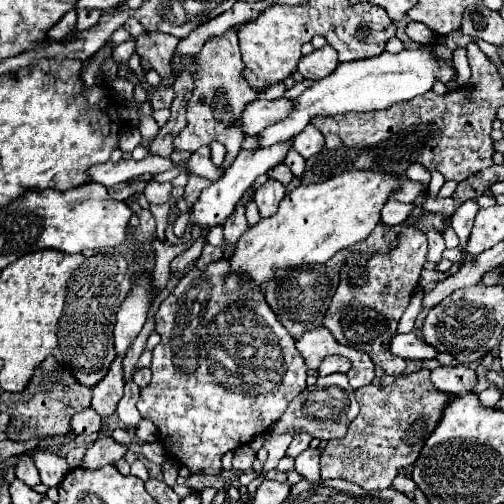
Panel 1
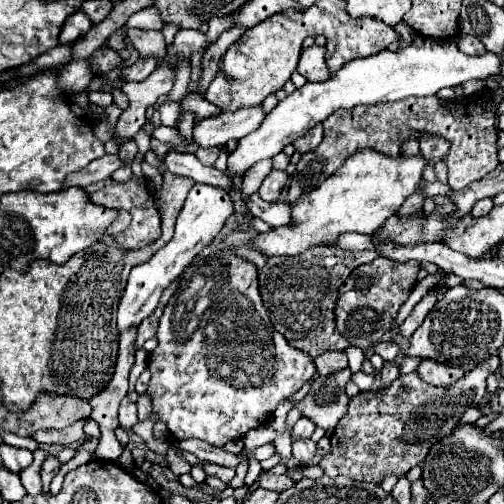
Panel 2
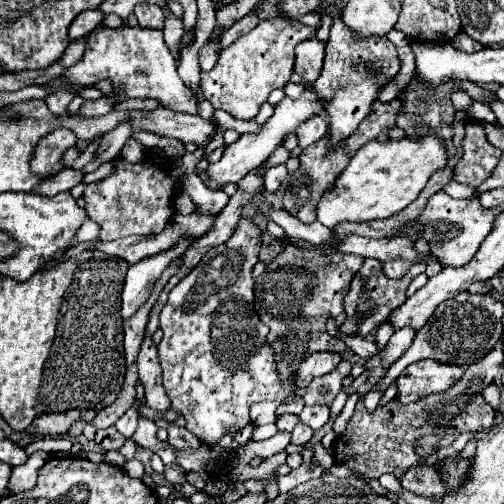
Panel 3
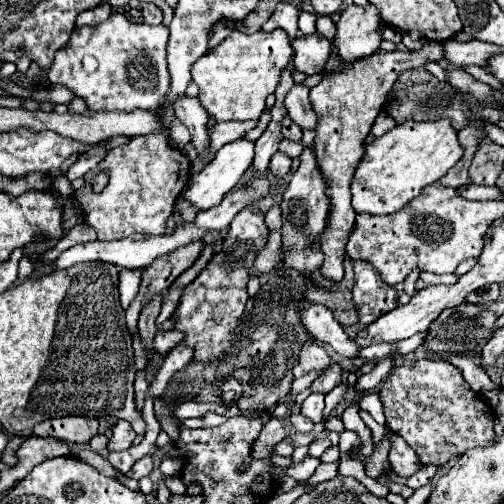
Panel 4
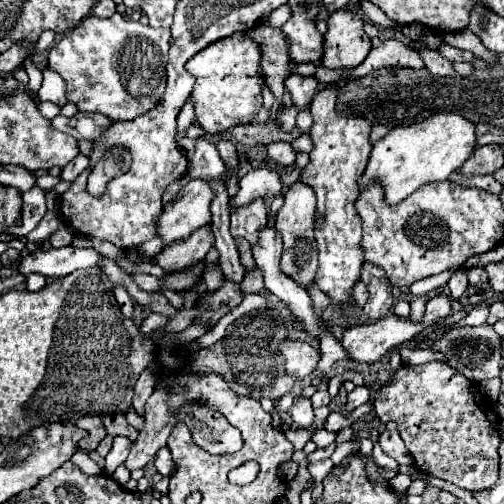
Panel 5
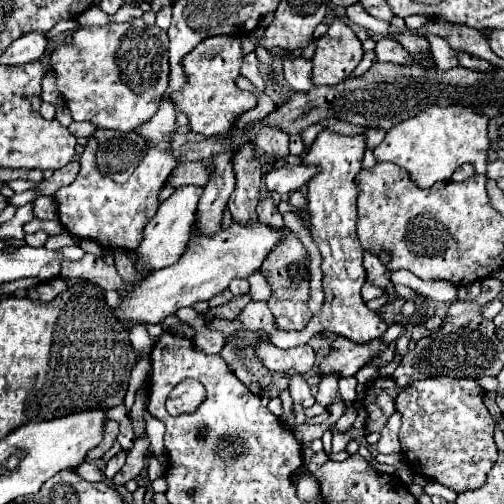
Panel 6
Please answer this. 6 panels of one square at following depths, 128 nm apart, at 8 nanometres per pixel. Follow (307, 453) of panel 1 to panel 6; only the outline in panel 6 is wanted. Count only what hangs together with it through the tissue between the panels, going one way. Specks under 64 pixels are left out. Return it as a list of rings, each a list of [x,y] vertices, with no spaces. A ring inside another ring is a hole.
[[[286,372],[286,376],[290,378],[290,394],[292,394],[292,400],[298,402],[298,404],[302,404],[304,408],[310,408],[314,404],[314,396],[310,392],[310,386],[302,378],[302,374],[300,372]]]

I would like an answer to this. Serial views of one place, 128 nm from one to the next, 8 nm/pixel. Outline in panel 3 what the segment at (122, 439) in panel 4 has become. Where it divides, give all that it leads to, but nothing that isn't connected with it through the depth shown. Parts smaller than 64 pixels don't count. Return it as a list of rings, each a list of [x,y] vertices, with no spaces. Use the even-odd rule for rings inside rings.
[[[130,408],[114,426],[116,430],[124,436],[124,438],[132,438],[134,430],[136,430],[136,424],[138,424],[138,410],[136,408]]]

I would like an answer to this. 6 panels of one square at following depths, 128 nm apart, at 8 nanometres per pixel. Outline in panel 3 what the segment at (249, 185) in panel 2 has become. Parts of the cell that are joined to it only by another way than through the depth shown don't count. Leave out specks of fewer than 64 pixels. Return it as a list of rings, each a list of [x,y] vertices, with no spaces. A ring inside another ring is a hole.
[[[280,144],[280,148],[276,148],[276,152],[272,152],[270,160],[264,162],[264,168],[272,168],[276,164],[284,164],[288,158],[290,158],[290,150],[284,144]]]

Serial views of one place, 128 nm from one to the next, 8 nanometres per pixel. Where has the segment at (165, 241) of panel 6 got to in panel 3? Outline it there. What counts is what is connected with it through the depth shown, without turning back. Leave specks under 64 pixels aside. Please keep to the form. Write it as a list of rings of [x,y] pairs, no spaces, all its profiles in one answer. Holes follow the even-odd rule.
[[[308,86],[306,92],[298,100],[284,98],[280,104],[274,106],[274,116],[264,124],[262,132],[258,132],[258,134],[242,134],[236,142],[232,142],[232,144],[228,144],[224,148],[224,154],[216,164],[208,166],[208,170],[206,170],[206,174],[208,174],[206,186],[212,188],[212,190],[222,190],[222,186],[226,186],[226,184],[238,184],[252,168],[256,168],[256,166],[264,164],[264,160],[268,160],[268,156],[276,150],[276,146],[284,142],[286,134],[296,132],[296,128],[304,120],[308,120],[308,118],[312,118],[316,114],[324,114],[324,104],[326,102],[316,96],[312,86]]]

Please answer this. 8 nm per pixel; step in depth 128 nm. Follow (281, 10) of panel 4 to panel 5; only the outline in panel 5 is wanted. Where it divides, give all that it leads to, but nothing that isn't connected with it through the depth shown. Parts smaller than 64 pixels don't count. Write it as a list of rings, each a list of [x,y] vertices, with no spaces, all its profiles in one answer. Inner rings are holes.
[[[256,24],[248,36],[260,44],[262,50],[262,70],[266,74],[268,88],[276,96],[278,102],[282,102],[284,92],[284,80],[288,78],[288,42],[280,28],[270,28],[266,24]]]

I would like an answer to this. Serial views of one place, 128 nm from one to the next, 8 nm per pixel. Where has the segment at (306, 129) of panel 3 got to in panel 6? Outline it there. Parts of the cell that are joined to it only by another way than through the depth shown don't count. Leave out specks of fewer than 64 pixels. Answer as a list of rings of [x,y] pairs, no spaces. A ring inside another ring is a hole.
[[[284,52],[284,76],[290,82],[290,86],[294,90],[310,90],[312,88],[312,80],[310,80],[310,72],[312,72],[312,62],[298,56],[298,58],[290,58],[290,52]]]

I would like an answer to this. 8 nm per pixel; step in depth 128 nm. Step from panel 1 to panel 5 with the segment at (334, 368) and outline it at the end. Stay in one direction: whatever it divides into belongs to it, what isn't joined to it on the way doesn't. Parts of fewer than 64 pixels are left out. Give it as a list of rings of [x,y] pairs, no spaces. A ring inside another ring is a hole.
[[[284,340],[278,352],[284,356],[286,374],[294,378],[308,376],[320,360],[320,352],[316,348],[312,348],[306,342],[296,342],[296,340]]]

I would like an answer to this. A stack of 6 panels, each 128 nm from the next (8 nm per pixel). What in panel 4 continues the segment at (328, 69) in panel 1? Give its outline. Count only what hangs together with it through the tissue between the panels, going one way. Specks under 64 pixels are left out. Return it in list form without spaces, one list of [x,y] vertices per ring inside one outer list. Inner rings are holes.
[[[314,32],[310,36],[298,36],[294,42],[294,66],[298,72],[308,76],[320,74],[330,58],[332,42],[322,34]]]

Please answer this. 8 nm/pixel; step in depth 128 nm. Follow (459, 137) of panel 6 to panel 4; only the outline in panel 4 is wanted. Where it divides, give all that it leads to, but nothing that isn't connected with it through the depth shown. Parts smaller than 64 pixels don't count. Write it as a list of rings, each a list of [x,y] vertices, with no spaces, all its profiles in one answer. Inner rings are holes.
[[[448,118],[436,122],[404,122],[366,146],[366,156],[352,180],[352,206],[356,212],[392,214],[416,198],[424,186],[440,180],[464,154],[458,132]]]

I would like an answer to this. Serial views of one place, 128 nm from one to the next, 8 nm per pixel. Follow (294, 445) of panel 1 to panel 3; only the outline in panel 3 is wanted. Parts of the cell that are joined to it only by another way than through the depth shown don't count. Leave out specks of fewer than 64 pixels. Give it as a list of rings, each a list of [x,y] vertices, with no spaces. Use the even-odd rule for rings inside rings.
[[[304,406],[300,412],[300,422],[308,424],[312,430],[320,430],[330,418],[330,408],[328,406]]]

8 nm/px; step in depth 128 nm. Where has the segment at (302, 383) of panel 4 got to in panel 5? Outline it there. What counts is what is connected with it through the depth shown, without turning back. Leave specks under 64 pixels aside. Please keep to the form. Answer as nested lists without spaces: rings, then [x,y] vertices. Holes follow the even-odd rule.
[[[328,330],[320,336],[320,354],[322,354],[322,358],[320,358],[320,362],[318,362],[318,372],[320,372],[320,374],[328,372],[334,362],[348,358],[348,354],[344,352],[342,344],[340,344],[340,342],[334,338],[334,334],[328,332]]]

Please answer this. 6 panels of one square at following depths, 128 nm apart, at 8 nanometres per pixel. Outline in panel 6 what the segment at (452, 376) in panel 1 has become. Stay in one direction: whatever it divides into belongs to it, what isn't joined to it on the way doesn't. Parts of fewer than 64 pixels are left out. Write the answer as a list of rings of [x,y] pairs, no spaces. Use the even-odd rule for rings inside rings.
[[[436,376],[402,390],[396,410],[402,414],[400,446],[414,474],[426,476],[454,492],[476,490],[498,460],[494,444],[494,418],[482,402],[484,390],[478,380]]]

